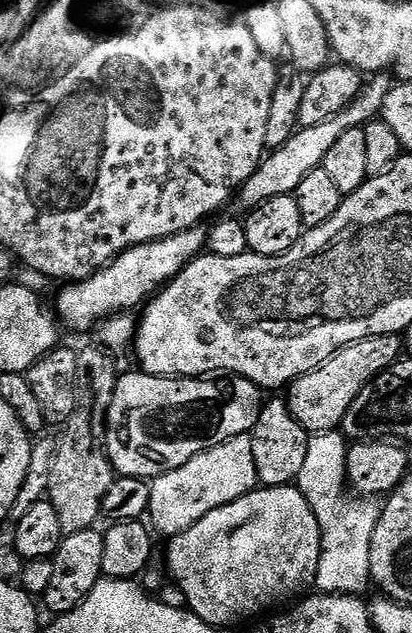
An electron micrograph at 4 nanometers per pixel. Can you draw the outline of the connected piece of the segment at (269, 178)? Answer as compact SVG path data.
M372 75L364 83L357 99L348 108L341 110L341 114L329 118L329 122L321 122L321 126L299 128L295 135L289 138L289 142L285 142L285 146L274 149L243 184L241 197L243 196L244 202L247 203L246 207L252 209L258 204L265 203L269 198L294 194L297 186L301 186L305 174L322 165L325 154L329 154L329 149L336 144L337 138L341 138L341 134L345 134L345 130L363 128L382 113L385 98L389 98L392 87L393 80L390 75Z

